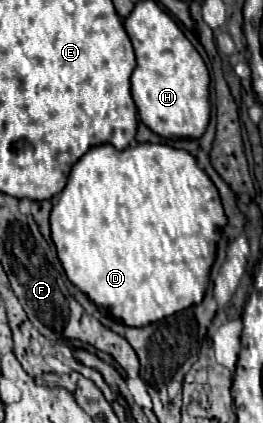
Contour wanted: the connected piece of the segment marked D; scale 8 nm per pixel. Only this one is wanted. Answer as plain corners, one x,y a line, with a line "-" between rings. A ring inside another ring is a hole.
133,142
124,151
118,151
114,145
98,145
92,147
88,153
84,153
72,167
68,185
64,191
58,195
58,201
54,203
52,215
50,215
50,227
52,227
52,241
58,251
58,259
62,261
62,267
68,275
68,279
88,295
90,301
94,301
98,307
104,311
112,313
116,319
122,319
128,327
144,327
146,323
154,323
158,319
164,319
166,315
174,315
194,303
200,303
204,297
209,284
210,269
216,259
216,243
222,237
222,229
226,227
227,217
224,215
224,207
220,201
218,207
218,189
210,181
210,177
198,167
196,159
184,151
184,149
174,149
170,145
162,143
138,143
-
168,203
168,227
166,227
166,217
164,217
164,205

